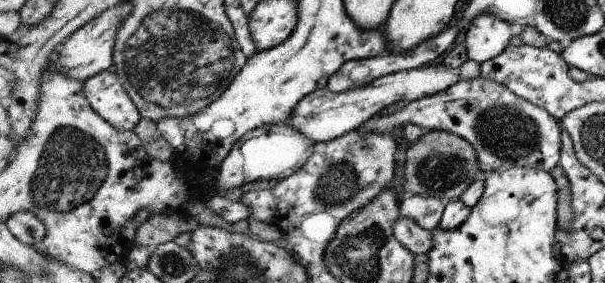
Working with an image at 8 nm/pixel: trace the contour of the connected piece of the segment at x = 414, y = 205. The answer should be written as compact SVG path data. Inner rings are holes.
M414 195L403 200L400 215L431 232L438 227L444 207L445 202L439 198Z

